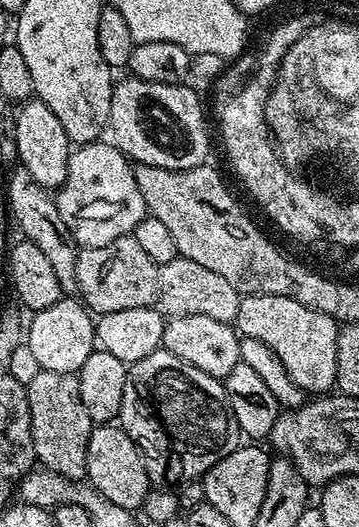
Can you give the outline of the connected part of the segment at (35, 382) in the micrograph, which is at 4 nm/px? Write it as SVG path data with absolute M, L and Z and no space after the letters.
M37 370L34 373L27 380L25 393L31 410L31 438L37 455L36 463L60 476L84 481L87 476L87 446L95 425L83 406L77 373L55 374L55 370Z

